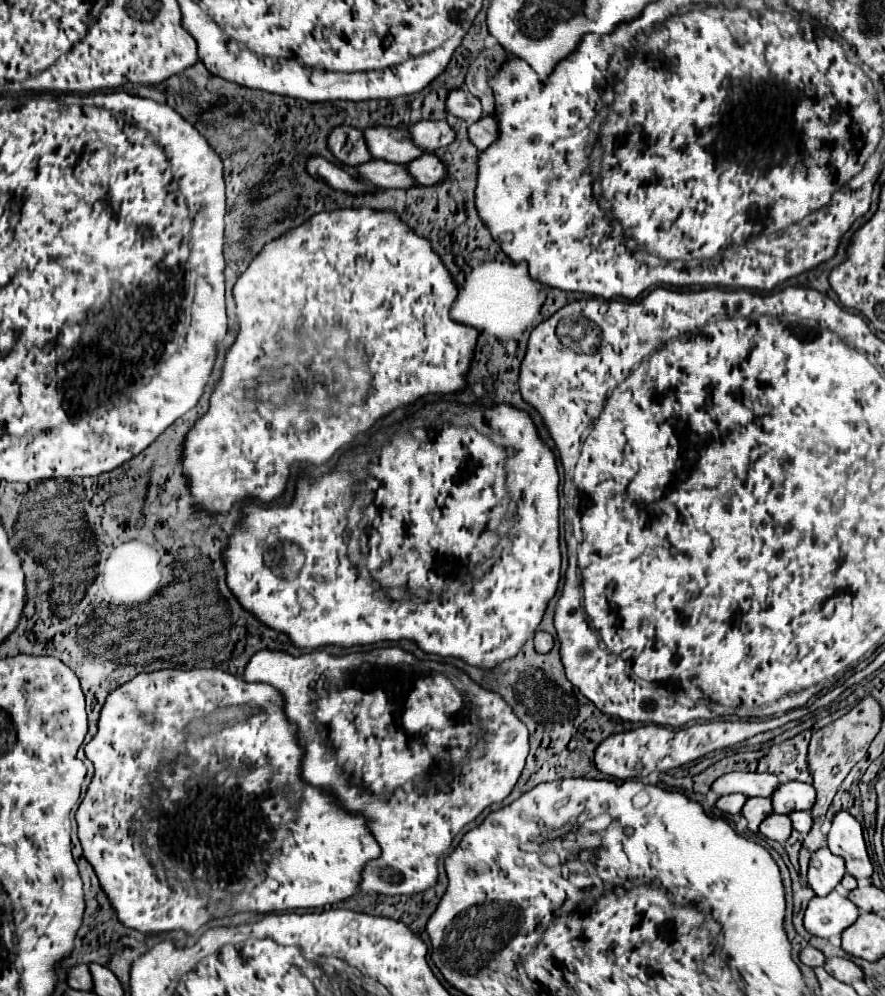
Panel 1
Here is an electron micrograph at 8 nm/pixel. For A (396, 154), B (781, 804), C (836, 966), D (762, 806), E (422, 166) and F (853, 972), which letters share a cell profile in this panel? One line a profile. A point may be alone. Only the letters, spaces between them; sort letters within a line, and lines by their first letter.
A
B
C F
D
E

